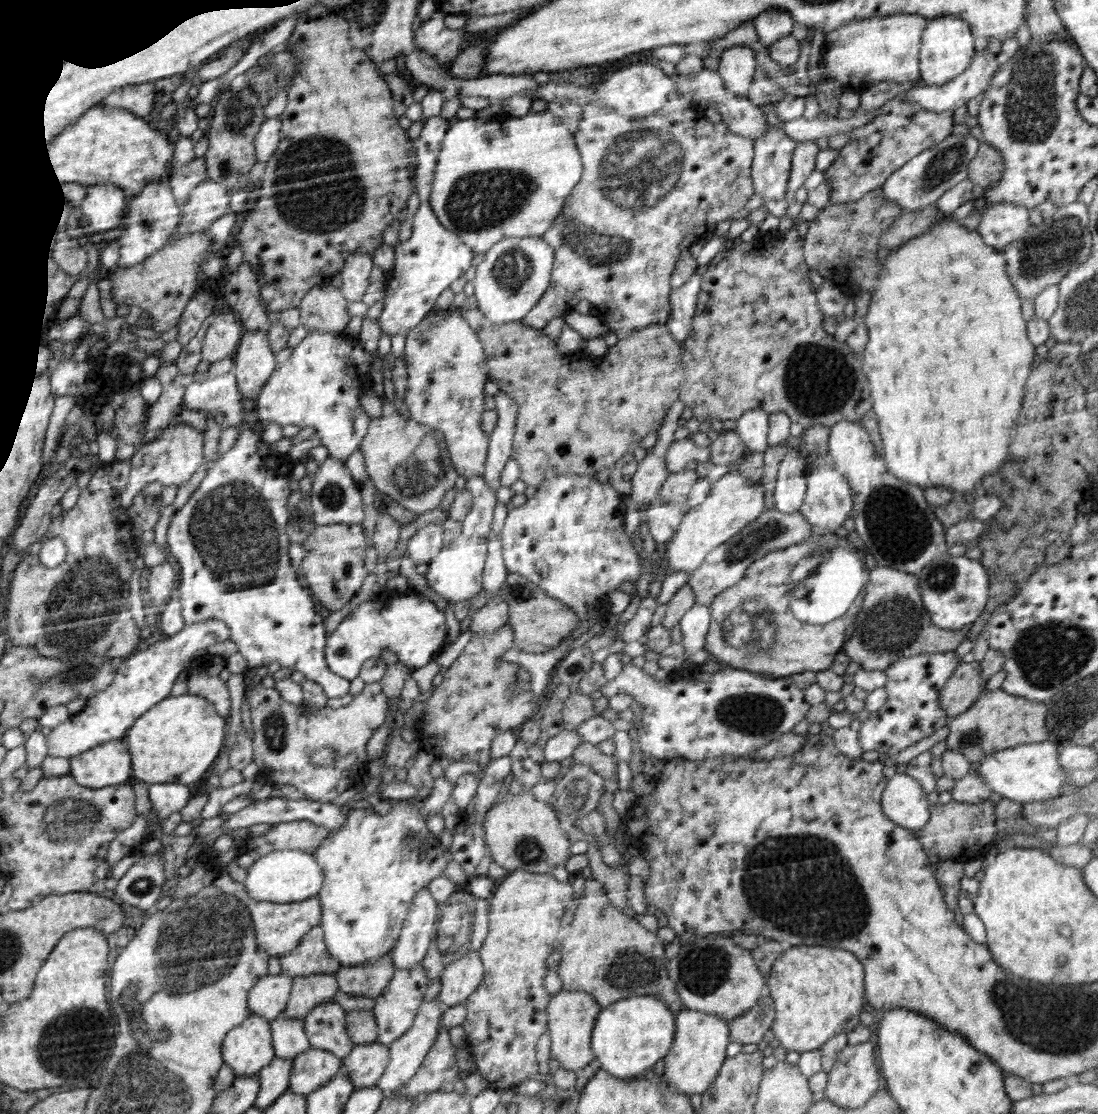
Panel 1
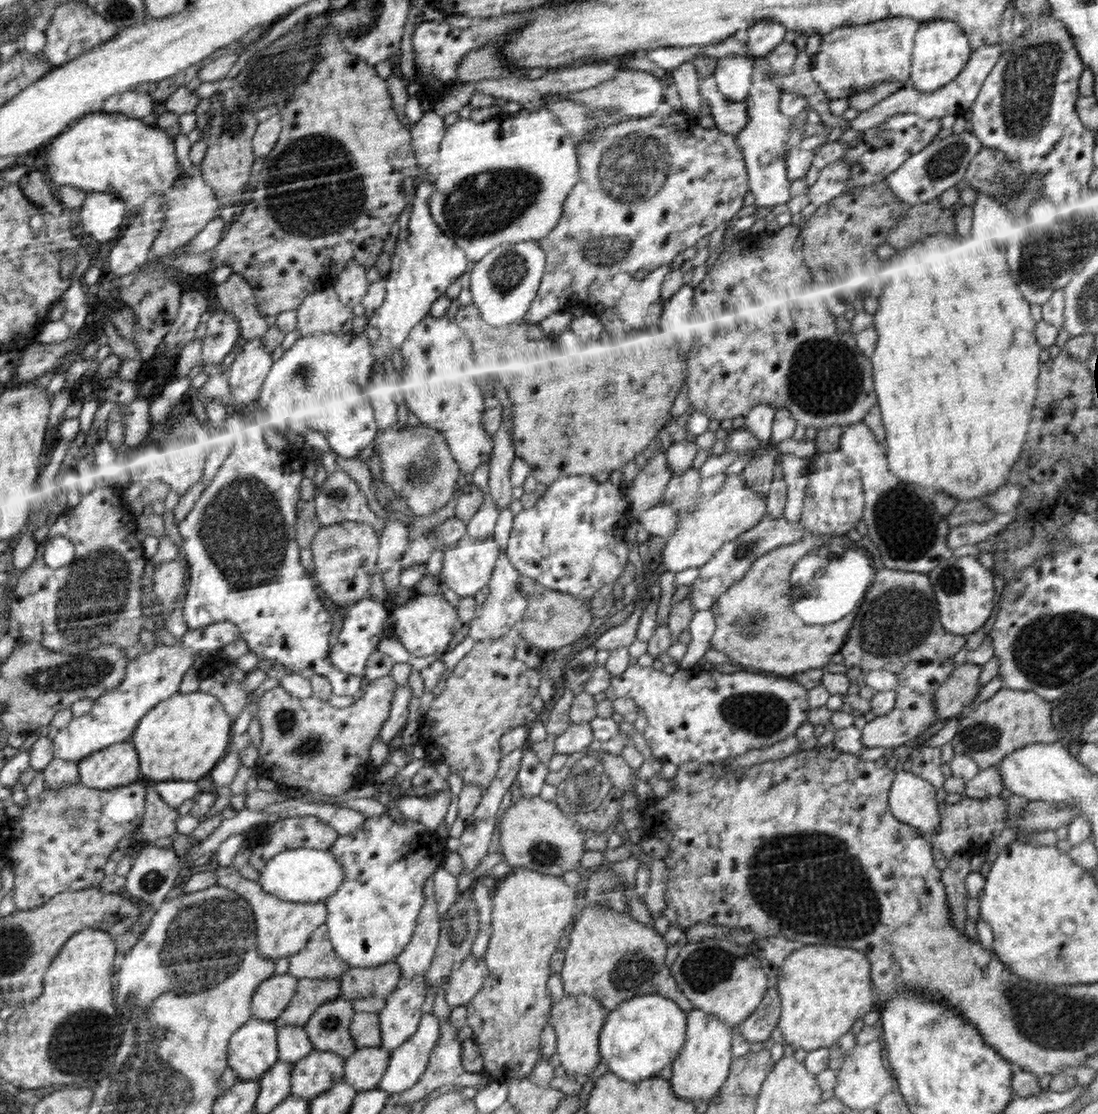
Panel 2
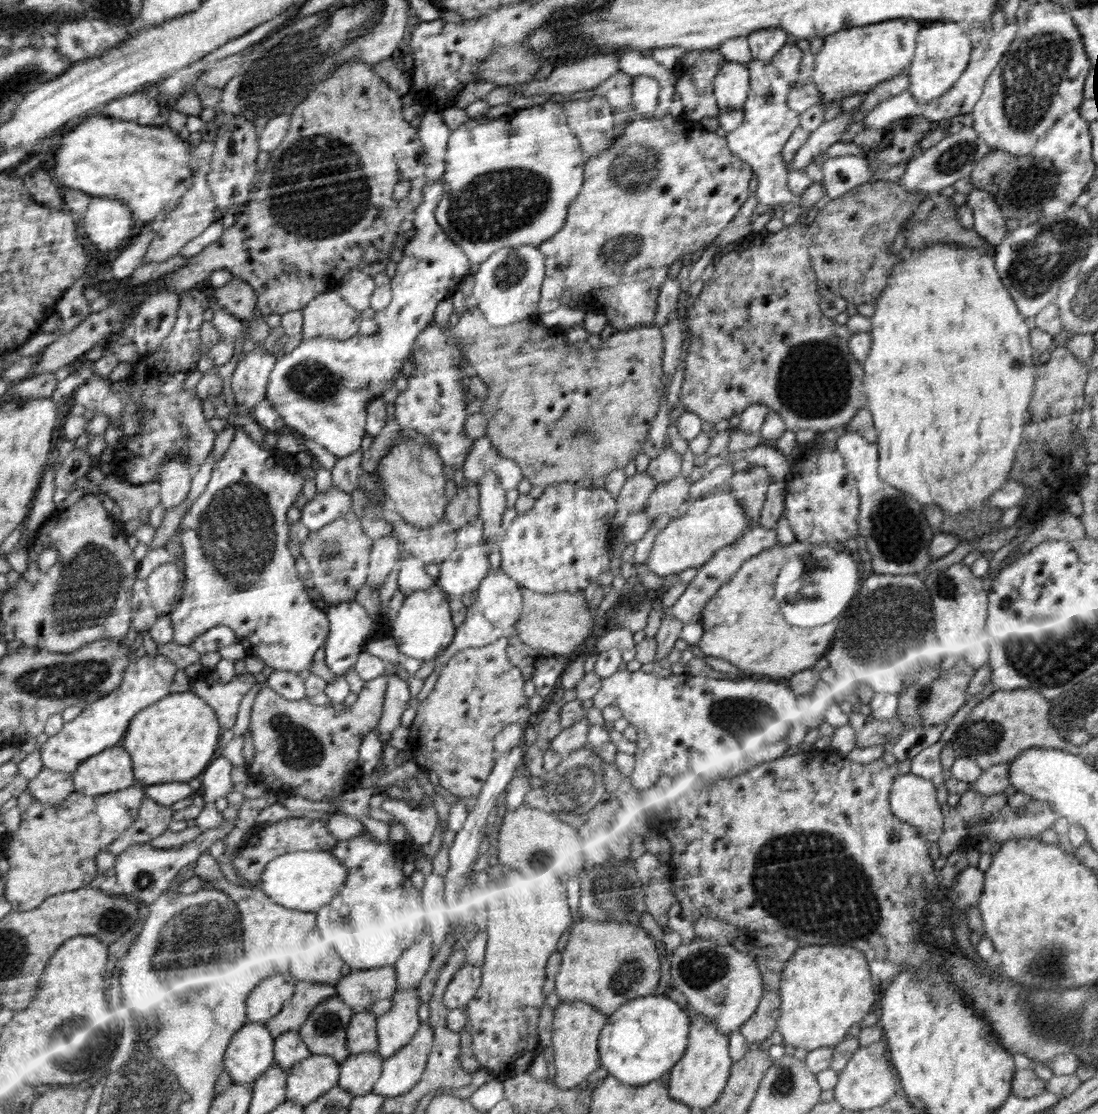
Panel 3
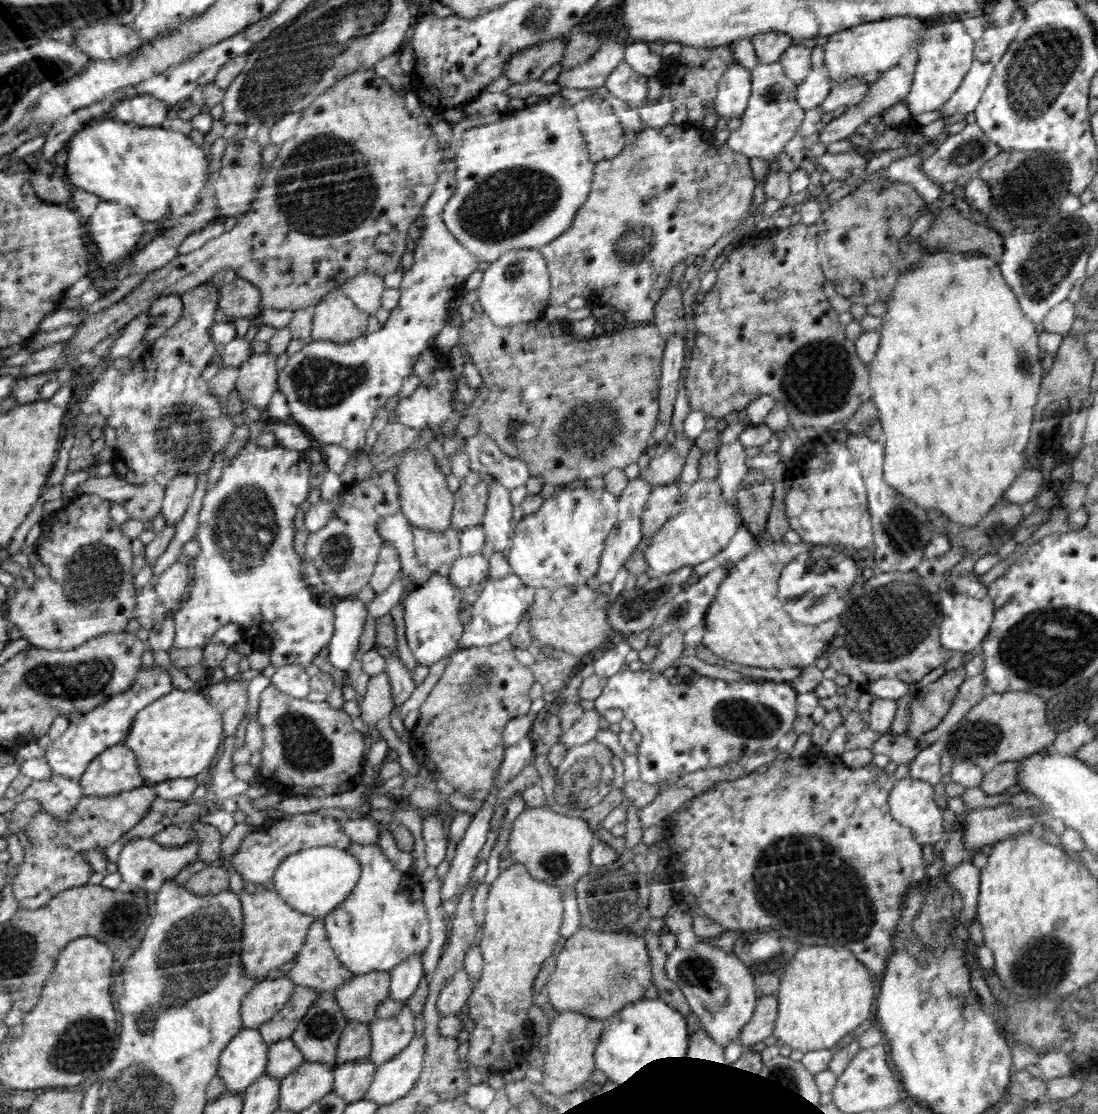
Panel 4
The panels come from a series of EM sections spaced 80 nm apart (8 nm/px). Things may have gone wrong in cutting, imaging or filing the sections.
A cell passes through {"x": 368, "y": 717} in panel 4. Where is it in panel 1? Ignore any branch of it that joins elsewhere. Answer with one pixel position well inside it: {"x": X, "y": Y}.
{"x": 285, "y": 734}

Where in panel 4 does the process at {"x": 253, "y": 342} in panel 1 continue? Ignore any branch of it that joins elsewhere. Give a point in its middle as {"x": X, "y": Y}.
{"x": 257, "y": 381}

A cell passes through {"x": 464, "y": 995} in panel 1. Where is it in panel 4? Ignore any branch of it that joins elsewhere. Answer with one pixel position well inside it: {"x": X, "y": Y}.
{"x": 453, "y": 1001}

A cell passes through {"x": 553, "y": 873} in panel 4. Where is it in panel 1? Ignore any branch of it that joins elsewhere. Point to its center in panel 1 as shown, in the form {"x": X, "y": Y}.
{"x": 521, "y": 833}

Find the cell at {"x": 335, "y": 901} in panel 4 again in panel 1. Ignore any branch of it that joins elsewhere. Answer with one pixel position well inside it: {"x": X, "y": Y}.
{"x": 290, "y": 876}

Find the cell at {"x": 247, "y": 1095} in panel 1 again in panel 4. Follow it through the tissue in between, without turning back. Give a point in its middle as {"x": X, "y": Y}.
{"x": 227, "y": 1110}

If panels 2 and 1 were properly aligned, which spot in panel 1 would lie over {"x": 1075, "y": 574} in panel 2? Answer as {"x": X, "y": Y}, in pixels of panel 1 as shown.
{"x": 1069, "y": 576}

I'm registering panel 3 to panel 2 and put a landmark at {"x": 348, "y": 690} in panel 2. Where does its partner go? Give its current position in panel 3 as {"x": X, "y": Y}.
{"x": 338, "y": 694}

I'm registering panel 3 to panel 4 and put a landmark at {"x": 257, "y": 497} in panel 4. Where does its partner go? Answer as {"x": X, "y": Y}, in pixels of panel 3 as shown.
{"x": 253, "y": 499}

